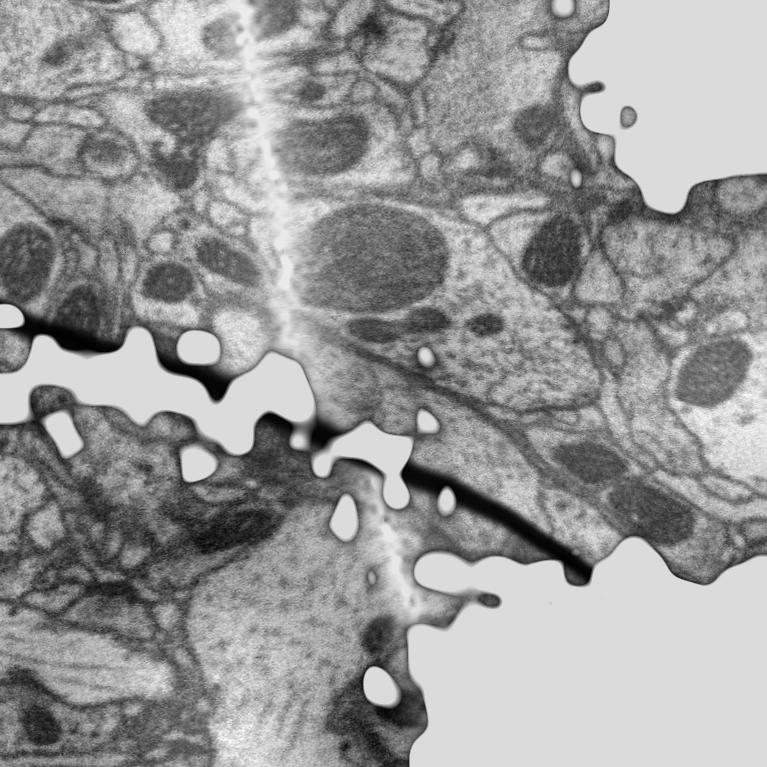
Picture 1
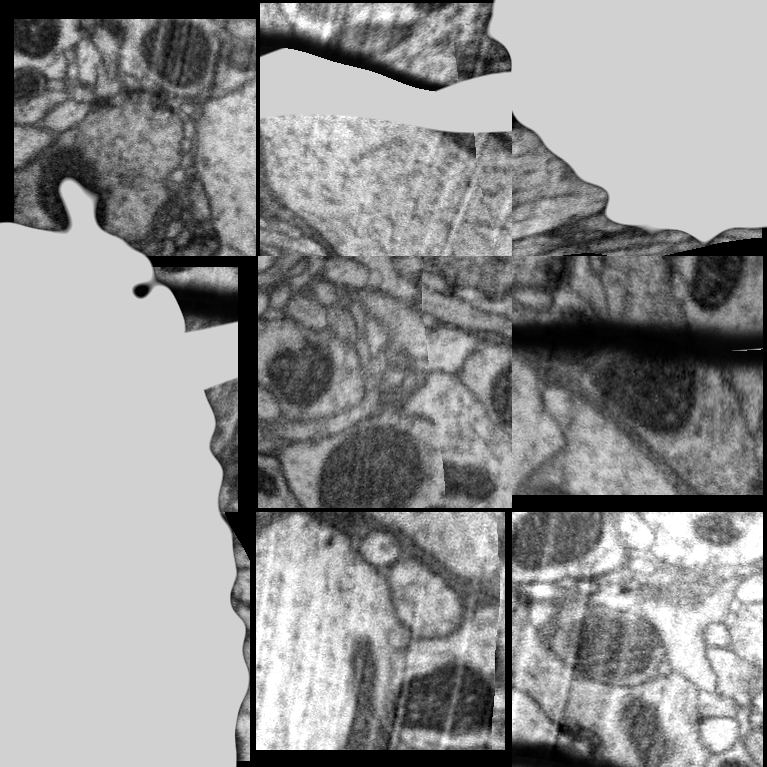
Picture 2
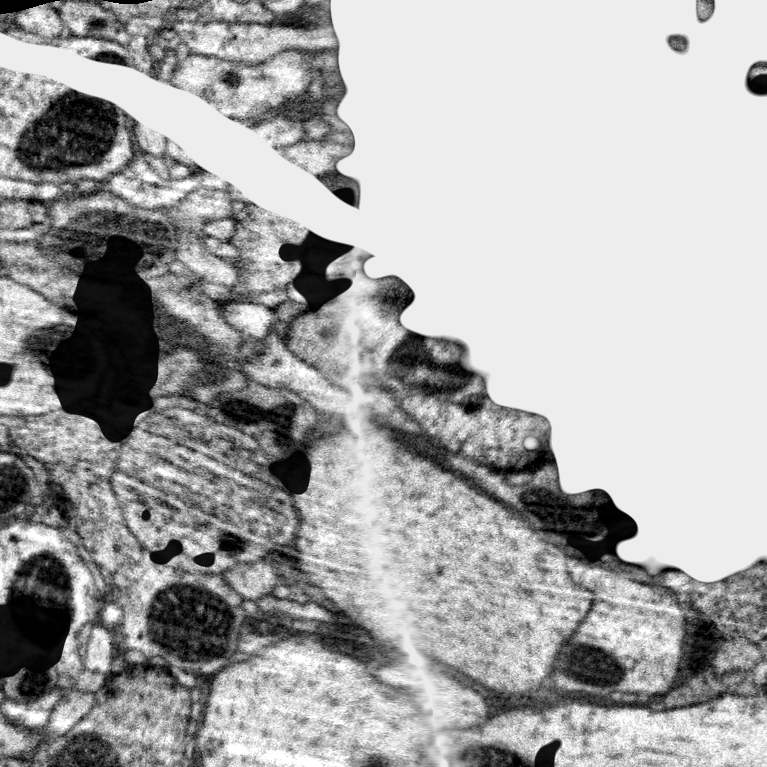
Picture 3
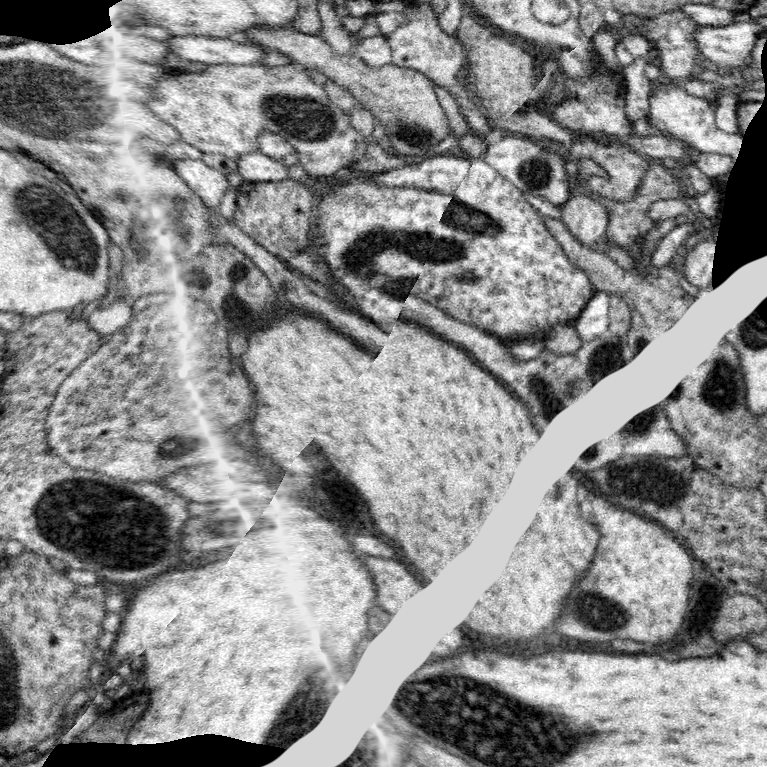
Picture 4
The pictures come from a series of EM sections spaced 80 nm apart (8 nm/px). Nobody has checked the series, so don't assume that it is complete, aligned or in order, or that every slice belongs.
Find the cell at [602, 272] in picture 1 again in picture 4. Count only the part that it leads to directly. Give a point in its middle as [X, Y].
[586, 220]

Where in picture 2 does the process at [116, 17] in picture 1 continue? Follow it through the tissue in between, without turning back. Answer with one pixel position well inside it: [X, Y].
[635, 534]

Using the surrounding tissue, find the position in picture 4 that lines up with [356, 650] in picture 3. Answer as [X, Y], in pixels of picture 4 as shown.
[347, 515]

